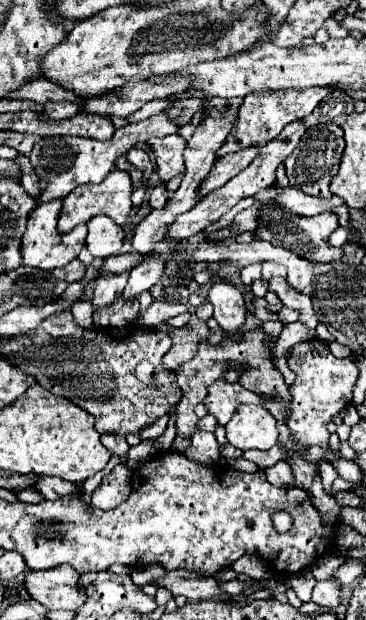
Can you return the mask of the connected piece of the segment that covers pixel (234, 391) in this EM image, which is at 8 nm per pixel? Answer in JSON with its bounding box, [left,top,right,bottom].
[205,379,267,425]

